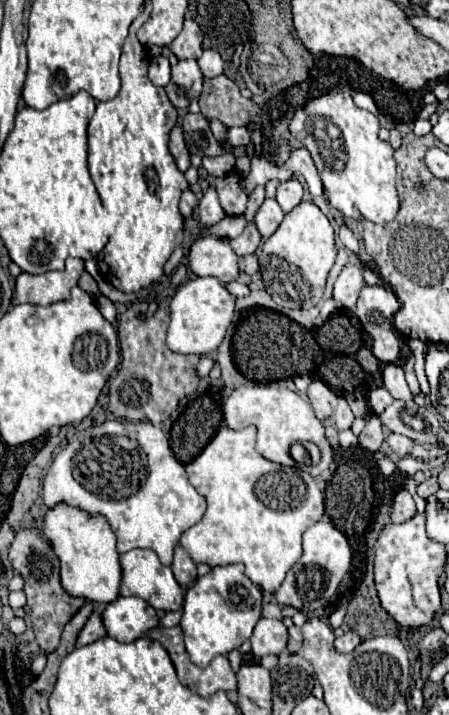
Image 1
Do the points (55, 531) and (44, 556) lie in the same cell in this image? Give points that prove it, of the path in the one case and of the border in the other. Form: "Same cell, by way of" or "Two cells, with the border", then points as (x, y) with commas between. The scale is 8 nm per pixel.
Two cells, with the border (44, 537), (50, 541), (53, 545), (53, 550), (59, 557), (60, 579), (65, 592), (77, 598), (84, 598), (86, 601)

